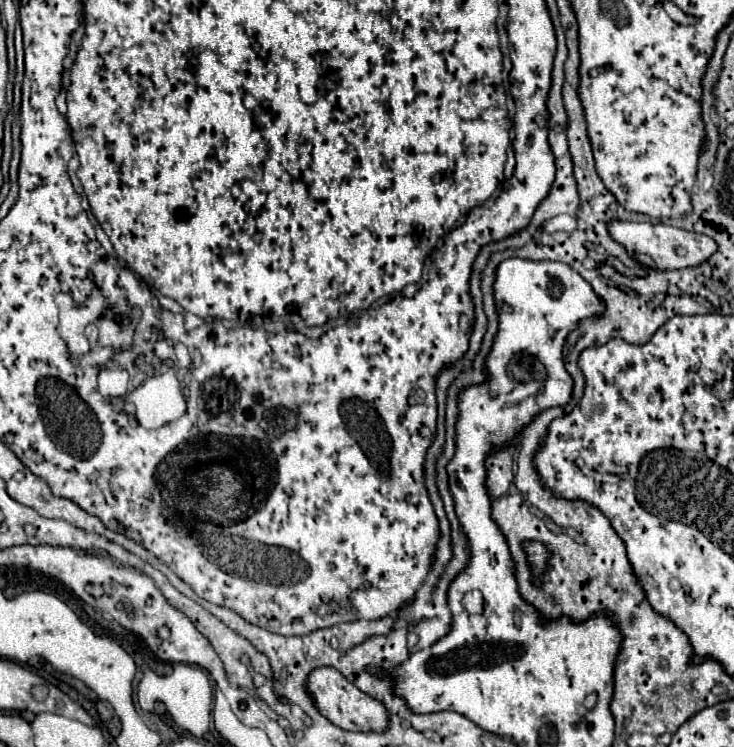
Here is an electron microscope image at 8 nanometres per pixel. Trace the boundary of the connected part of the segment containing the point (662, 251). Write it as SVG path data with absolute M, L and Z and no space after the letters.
M613 219L607 223L607 229L609 229L609 235L627 249L629 255L633 255L635 251L645 253L655 261L657 269L661 269L661 271L695 267L695 265L707 261L707 257L711 257L711 253L715 253L715 249L717 249L715 241L707 235L685 231L685 229L679 229L673 225L663 225L663 223L633 223L633 221Z

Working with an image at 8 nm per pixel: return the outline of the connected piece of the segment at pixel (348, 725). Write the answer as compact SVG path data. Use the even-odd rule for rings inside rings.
M333 667L313 669L307 675L305 689L313 697L313 705L317 707L317 711L341 729L347 729L347 731L383 731L383 729L387 729L387 711L385 711L383 703L379 703L377 699L359 691L353 683L349 683Z

